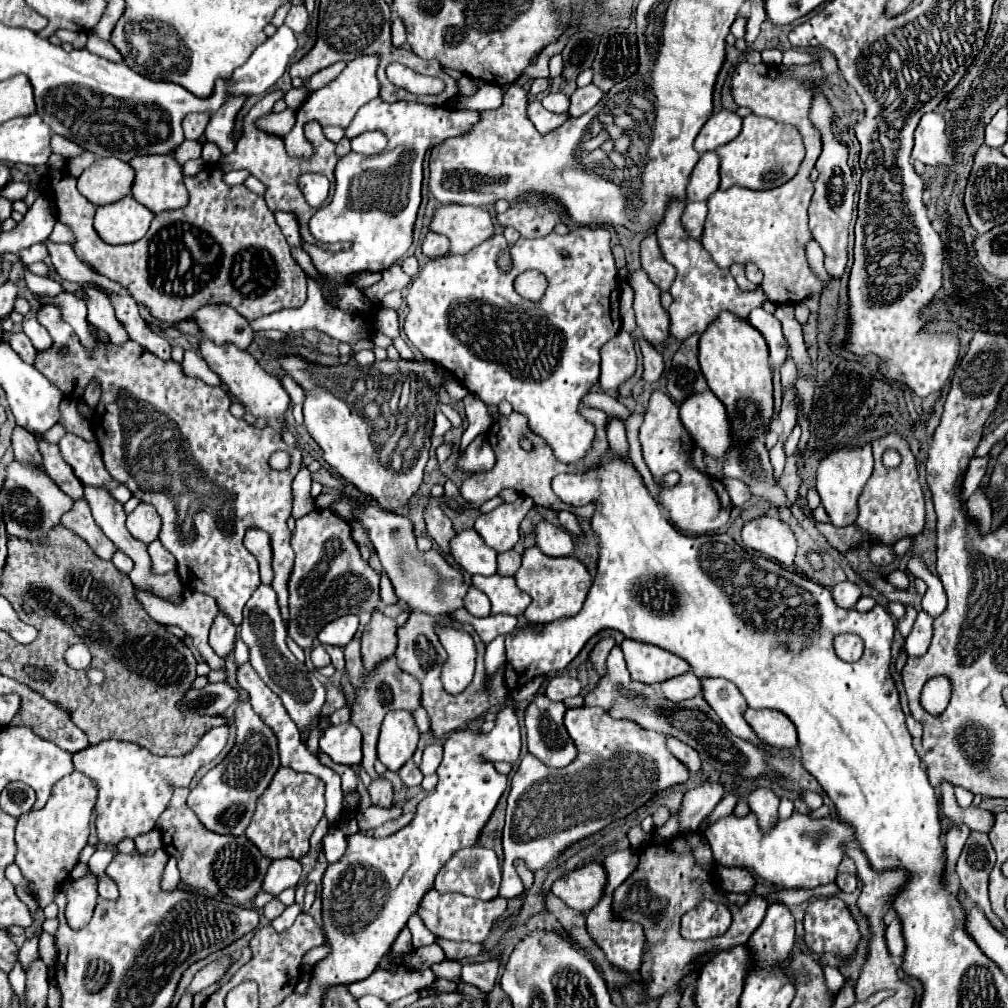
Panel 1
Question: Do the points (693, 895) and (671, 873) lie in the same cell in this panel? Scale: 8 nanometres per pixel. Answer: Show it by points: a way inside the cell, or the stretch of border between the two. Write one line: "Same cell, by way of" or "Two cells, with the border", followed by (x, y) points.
Same cell, by way of (680, 884)

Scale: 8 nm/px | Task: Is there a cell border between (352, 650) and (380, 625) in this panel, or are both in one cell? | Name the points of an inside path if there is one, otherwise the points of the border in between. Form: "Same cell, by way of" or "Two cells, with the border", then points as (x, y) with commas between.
Two cells, with the border (365, 626), (365, 630), (363, 630), (363, 636), (361, 636), (361, 654), (363, 655), (364, 669), (366, 672)

